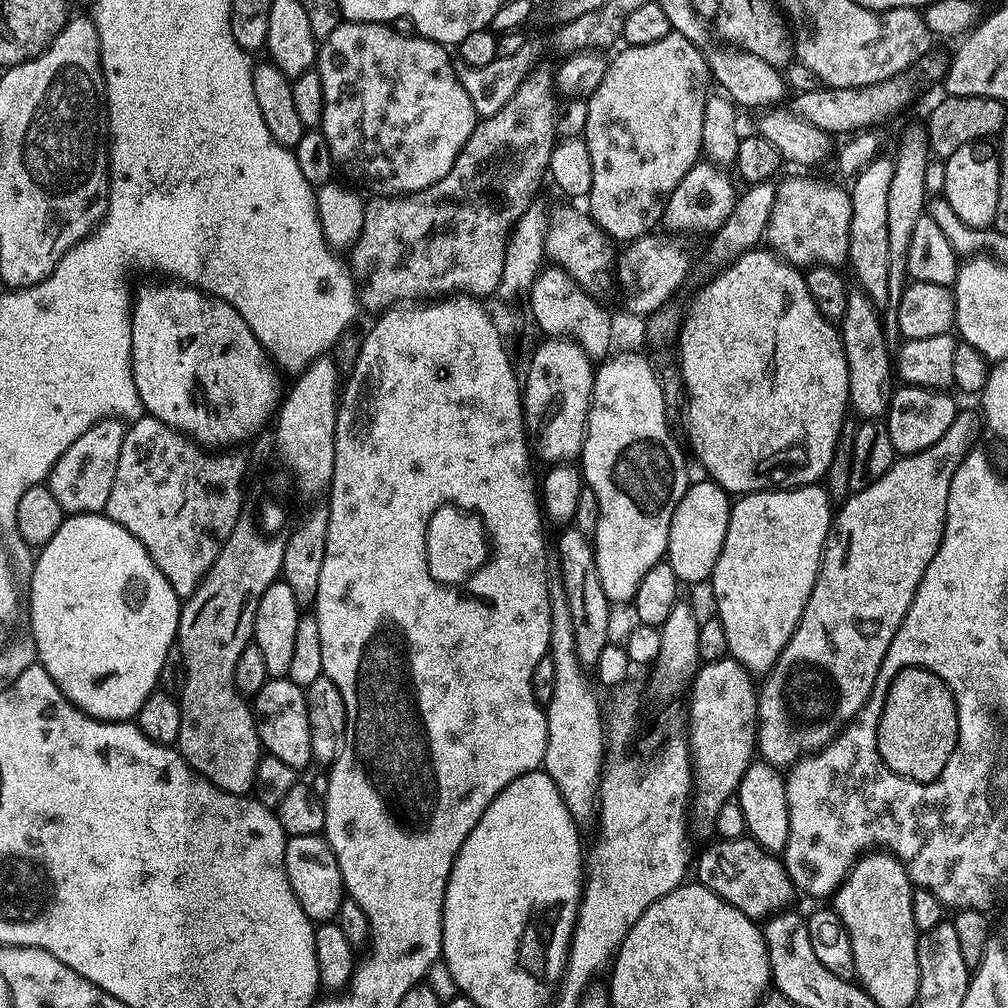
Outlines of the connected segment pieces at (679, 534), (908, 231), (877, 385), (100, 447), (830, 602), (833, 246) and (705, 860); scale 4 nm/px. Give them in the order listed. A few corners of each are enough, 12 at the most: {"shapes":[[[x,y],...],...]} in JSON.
{"shapes":[[[689,483],[670,518],[666,562],[688,586],[722,554],[729,493]],[[906,127],[887,190],[890,290],[900,304],[910,236],[926,210],[931,142]],[[849,291],[838,326],[848,403],[868,422],[887,417],[894,356],[863,292]],[[99,420],[46,483],[66,514],[103,513],[125,421]],[[979,411],[839,505],[758,688],[781,770],[868,700]],[[776,184],[763,239],[794,268],[848,264],[852,197]],[[720,840],[695,879],[757,922],[798,896],[783,859]]]}

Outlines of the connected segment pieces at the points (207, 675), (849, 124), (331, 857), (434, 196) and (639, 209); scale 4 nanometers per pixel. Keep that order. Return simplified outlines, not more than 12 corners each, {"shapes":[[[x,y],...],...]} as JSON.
{"shapes":[[[240,515],[180,609],[192,769],[253,791],[262,745],[234,666],[283,539]],[[911,71],[857,88],[793,95],[791,115],[823,132],[872,128],[916,96]],[[323,835],[288,836],[284,869],[298,906],[335,921],[346,893]],[[553,73],[446,178],[363,205],[350,272],[388,310],[502,282],[558,143]],[[624,46],[587,97],[587,211],[631,242],[701,159],[704,53]]]}

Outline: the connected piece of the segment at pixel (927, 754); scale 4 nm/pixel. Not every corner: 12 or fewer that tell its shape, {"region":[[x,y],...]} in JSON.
{"region":[[903,668],[879,718],[892,772],[928,784],[957,744],[957,704]]}

